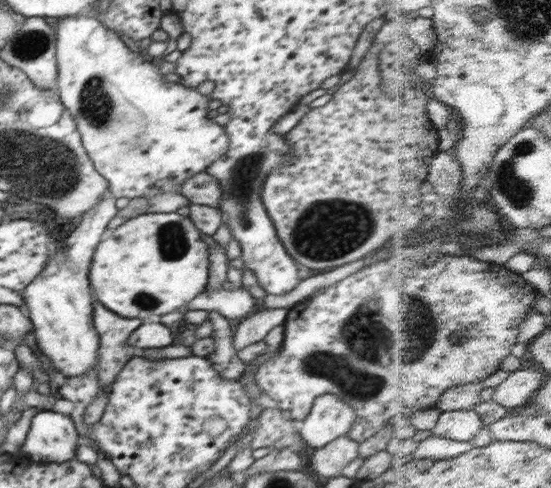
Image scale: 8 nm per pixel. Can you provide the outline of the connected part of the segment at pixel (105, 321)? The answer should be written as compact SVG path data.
M101 302L93 304L93 322L97 335L99 335L99 343L101 348L98 351L98 370L97 375L100 378L100 386L106 388L108 393L108 384L115 380L117 374L122 370L123 366L134 356L135 347L127 345L129 336L143 324L139 318L123 318L121 315L109 310L103 306Z

